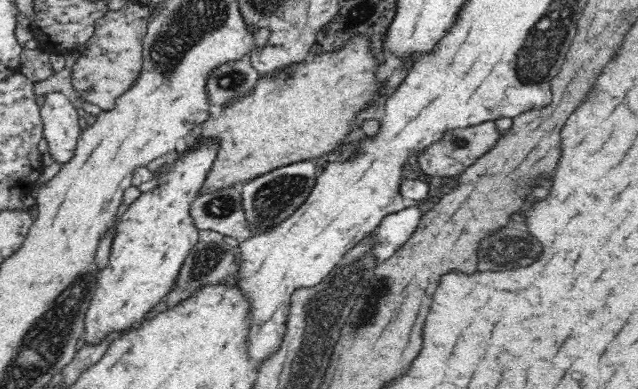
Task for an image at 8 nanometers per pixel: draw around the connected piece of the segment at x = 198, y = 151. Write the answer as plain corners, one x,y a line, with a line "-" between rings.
190,136
175,150
173,162
166,163
162,168
161,182
147,192
141,192
137,200
130,204
118,218
116,232
111,246
109,264
105,270
98,272
97,286
92,302
89,304
84,329
87,331
85,340
88,344
97,344
109,332
125,330
131,324
139,322
160,302
177,281
177,276
184,266
185,258
200,240
200,230
195,226
191,216
191,203
200,196
208,172
212,169
218,153
220,140

